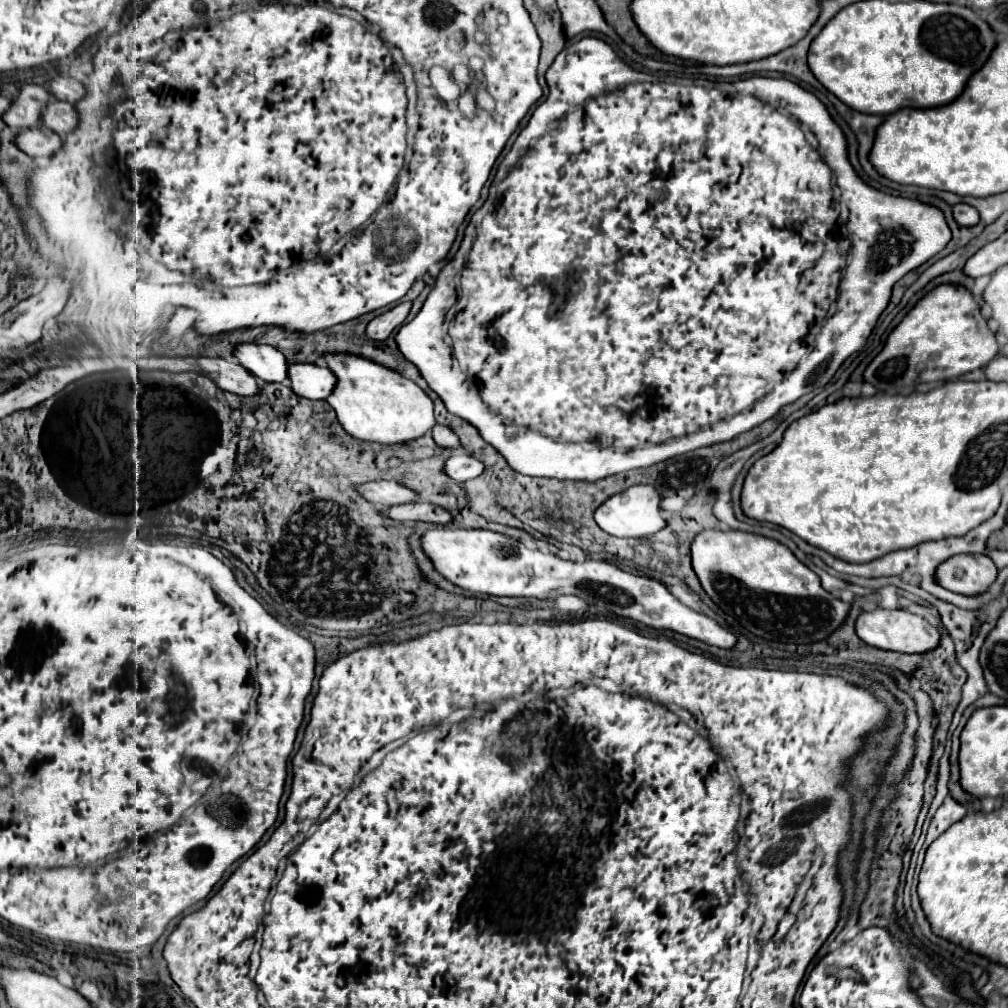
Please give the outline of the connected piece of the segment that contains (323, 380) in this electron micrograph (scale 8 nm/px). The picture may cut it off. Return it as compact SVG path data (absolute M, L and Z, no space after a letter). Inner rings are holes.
M290 364L288 378L290 388L308 400L326 400L338 382L330 368L316 364Z

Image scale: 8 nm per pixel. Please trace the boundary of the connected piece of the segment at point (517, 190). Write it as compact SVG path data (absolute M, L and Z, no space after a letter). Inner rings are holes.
M582 38L556 56L546 74L550 94L536 108L530 122L511 148L520 150L522 158L520 162L516 162L508 178L504 178L498 186L500 198L494 202L494 212L484 216L476 232L476 242L468 252L466 266L464 258L460 258L462 254L448 262L418 316L410 324L404 324L396 334L396 344L402 350L404 358L418 368L422 378L440 396L444 406L454 416L470 422L480 432L480 436L510 462L516 472L526 476L596 482L612 474L664 462L702 446L728 442L738 434L752 430L754 426L776 416L782 406L792 404L800 396L826 386L840 364L864 346L876 320L890 302L894 284L910 270L922 266L950 242L950 228L938 208L926 206L912 198L884 194L864 184L856 176L846 158L846 138L842 130L830 118L826 106L814 94L806 92L793 81L758 75L730 84L720 84L720 88L704 88L698 83L693 84L693 79L689 77L681 78L684 80L681 82L670 83L657 80L656 76L654 79L649 72L640 71L637 71L637 82L634 82L636 74L632 69L616 56L616 52L606 42L598 38ZM808 131L814 132L818 138L818 152L810 148L804 138L808 136ZM828 166L836 176L840 198L848 206L848 222L844 224L838 224L840 212L833 197ZM840 236L846 246L850 246L846 250L846 254L852 254L850 264L846 264L846 260L842 260L840 256ZM462 268L462 294L458 300L458 312L448 324L448 344L444 342L442 326L446 312L456 304L456 280ZM452 356L456 358L456 366L460 370L452 370Z

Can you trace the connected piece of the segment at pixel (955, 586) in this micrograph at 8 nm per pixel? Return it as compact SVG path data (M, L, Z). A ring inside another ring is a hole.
M966 554L954 556L950 562L944 562L936 570L936 580L964 596L978 596L984 594L998 578L996 564L984 554Z

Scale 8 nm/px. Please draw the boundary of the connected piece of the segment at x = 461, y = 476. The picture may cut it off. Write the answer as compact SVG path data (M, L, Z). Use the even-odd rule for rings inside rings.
M452 454L444 464L444 474L454 478L456 482L466 482L480 476L484 464L468 454Z

